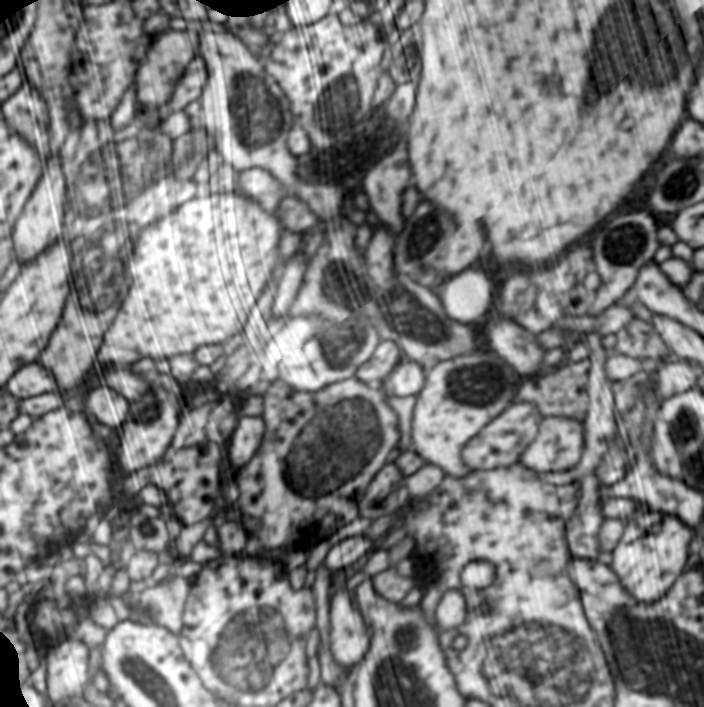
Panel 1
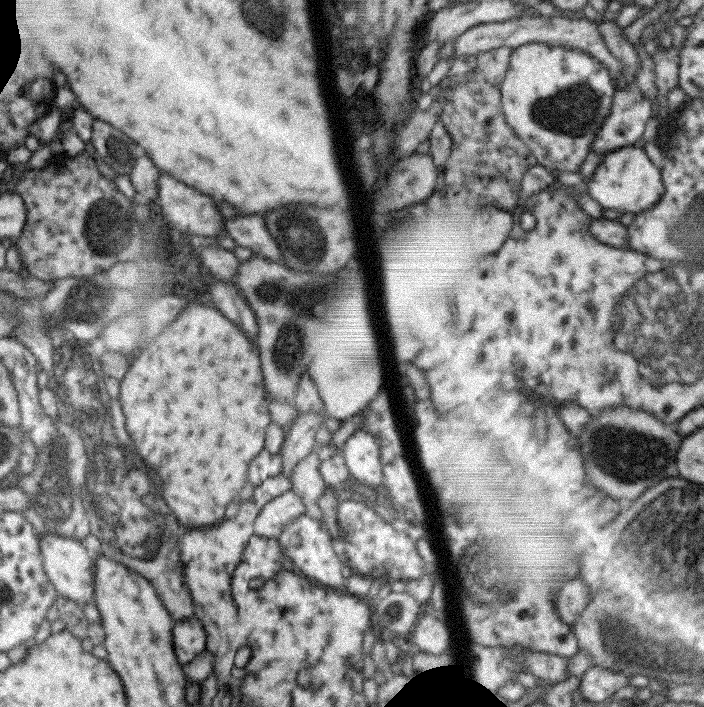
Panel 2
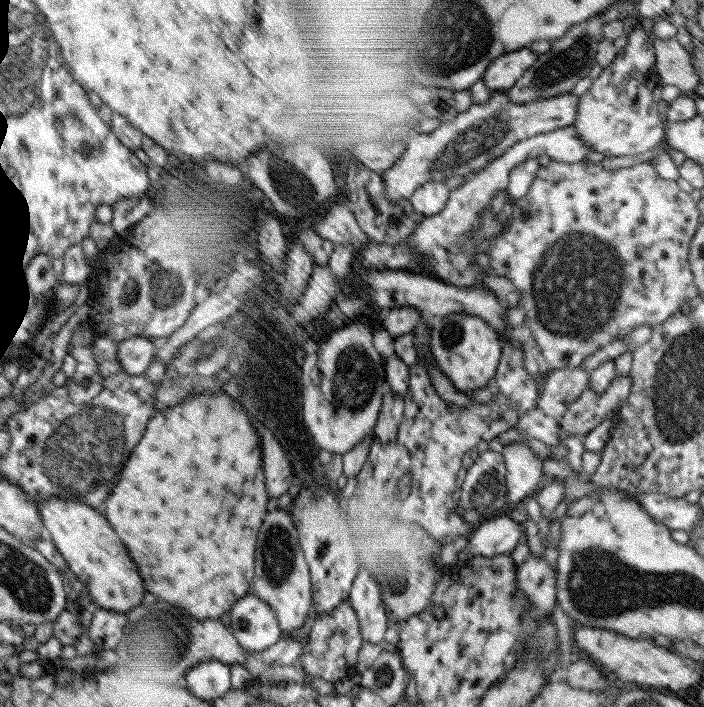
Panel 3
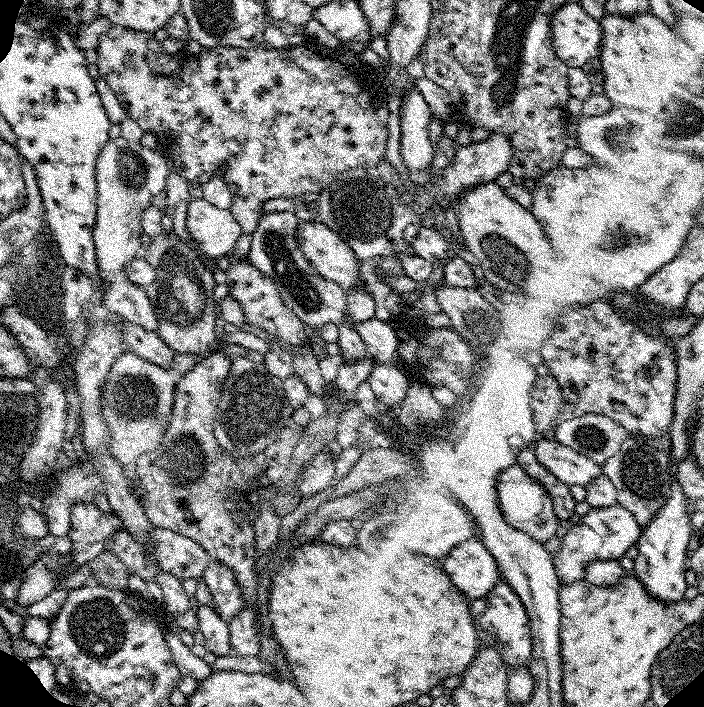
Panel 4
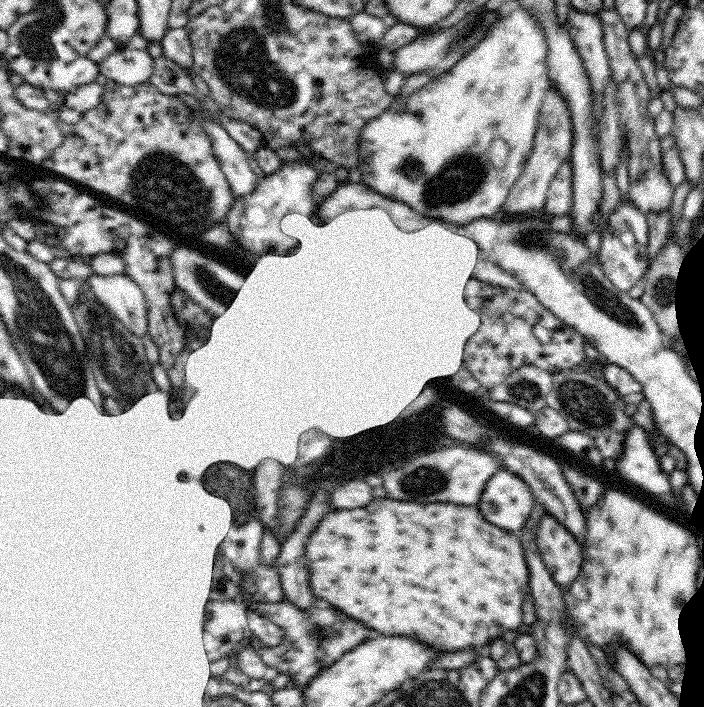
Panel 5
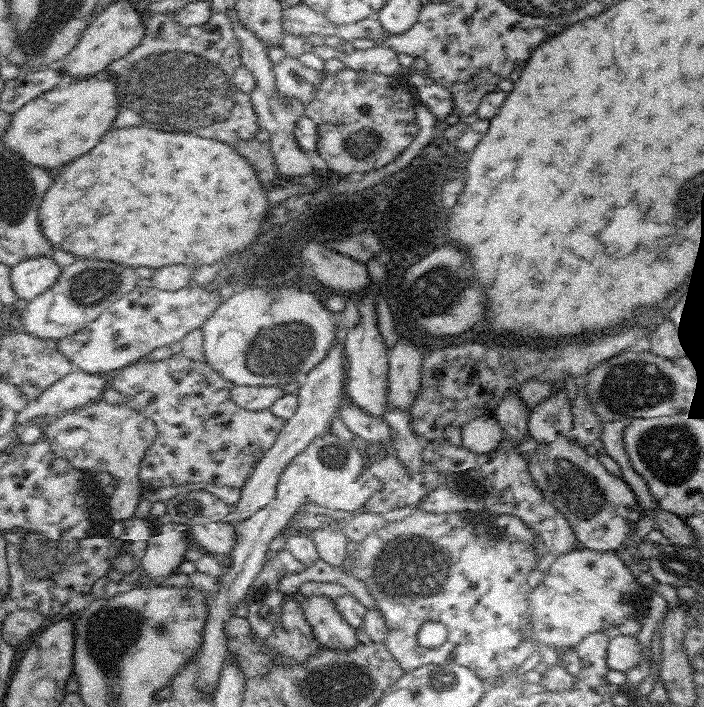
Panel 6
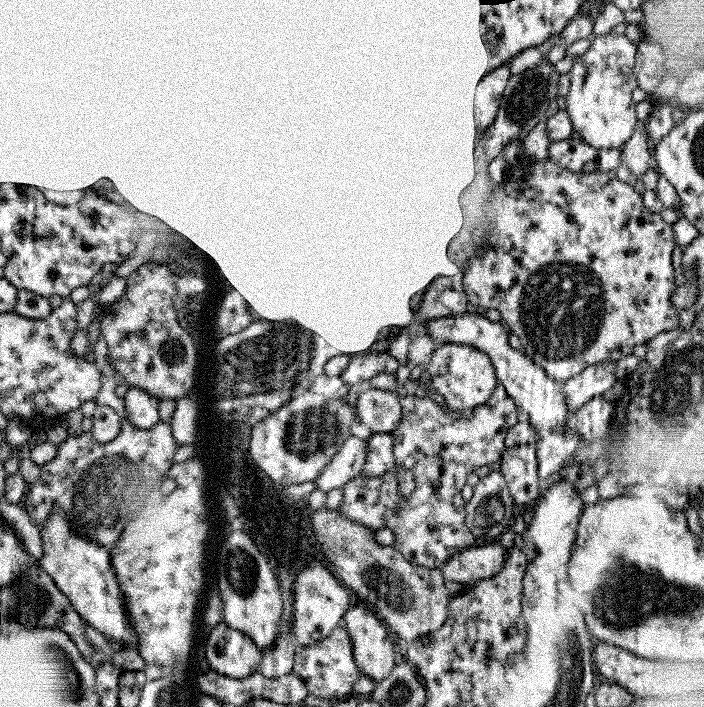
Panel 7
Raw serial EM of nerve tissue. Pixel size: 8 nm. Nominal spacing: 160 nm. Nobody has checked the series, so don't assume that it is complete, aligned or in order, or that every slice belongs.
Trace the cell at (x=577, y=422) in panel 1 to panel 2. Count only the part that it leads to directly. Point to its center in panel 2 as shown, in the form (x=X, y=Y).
(x=489, y=228)

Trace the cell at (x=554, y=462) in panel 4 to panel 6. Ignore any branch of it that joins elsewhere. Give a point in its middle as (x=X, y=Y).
(x=75, y=389)

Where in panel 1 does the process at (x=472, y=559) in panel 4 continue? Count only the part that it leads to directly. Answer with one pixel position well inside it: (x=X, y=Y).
(x=107, y=405)

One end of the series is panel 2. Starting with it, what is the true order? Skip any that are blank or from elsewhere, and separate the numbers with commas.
2, 1, 6, 3, 7, 5, 4

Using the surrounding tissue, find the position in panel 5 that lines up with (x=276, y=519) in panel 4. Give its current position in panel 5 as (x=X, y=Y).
(x=286, y=521)

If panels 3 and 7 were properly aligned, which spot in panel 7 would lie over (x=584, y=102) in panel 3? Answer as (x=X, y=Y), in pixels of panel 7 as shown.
(x=566, y=114)

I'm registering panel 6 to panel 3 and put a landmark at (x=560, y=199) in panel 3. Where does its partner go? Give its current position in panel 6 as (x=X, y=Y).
(x=503, y=548)

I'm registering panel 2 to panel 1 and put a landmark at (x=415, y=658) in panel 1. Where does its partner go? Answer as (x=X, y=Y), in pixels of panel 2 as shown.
(x=612, y=416)

